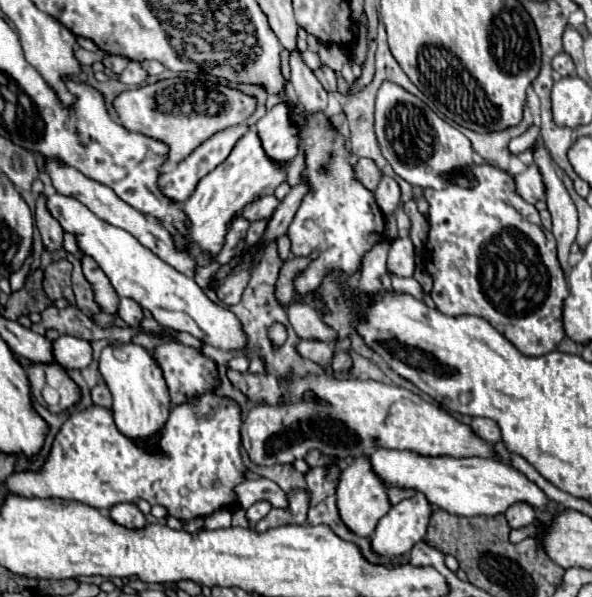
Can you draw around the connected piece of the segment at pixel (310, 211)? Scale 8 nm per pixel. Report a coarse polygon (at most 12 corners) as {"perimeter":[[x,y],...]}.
{"perimeter":[[327,115],[297,119],[311,191],[287,233],[315,255],[307,295],[327,269],[353,273],[387,235],[373,193],[353,177]]}

